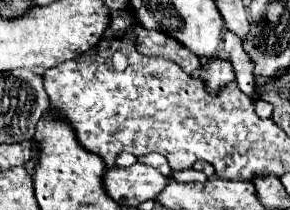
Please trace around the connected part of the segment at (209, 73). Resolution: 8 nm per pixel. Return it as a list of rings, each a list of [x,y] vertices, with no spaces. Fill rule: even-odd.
[[[213,58],[207,64],[203,64],[199,70],[191,74],[193,78],[201,78],[205,82],[205,90],[211,96],[217,96],[223,86],[235,80],[235,72],[231,68],[231,62],[225,58]]]

